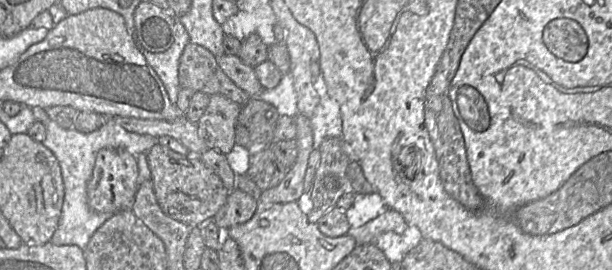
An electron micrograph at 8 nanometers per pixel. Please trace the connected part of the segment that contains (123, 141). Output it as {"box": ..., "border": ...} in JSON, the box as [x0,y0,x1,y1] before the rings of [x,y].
{"box":[31,106,157,249],"border":[[[36,106],[31,109],[36,121],[41,122],[46,128],[47,135],[42,144],[50,149],[57,158],[65,189],[58,226],[50,243],[53,245],[75,245],[84,249],[94,232],[113,216],[113,214],[95,212],[88,204],[87,185],[93,173],[97,153],[103,148],[115,148],[126,150],[136,156],[139,167],[138,184],[140,186],[151,179],[146,153],[157,144],[157,138],[129,132],[118,125],[114,121],[114,117],[106,117],[106,122],[98,130],[85,134],[75,128],[64,129],[60,127],[48,117],[46,110],[41,107]]]}

